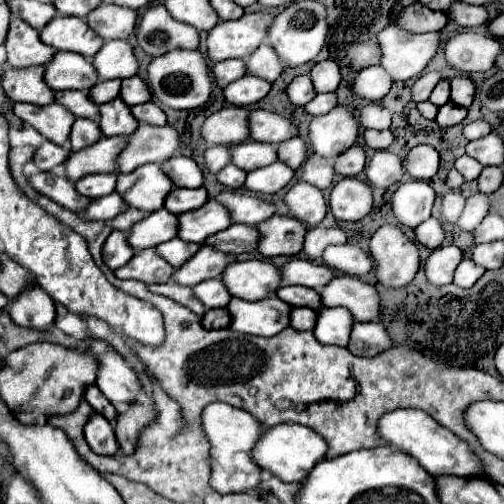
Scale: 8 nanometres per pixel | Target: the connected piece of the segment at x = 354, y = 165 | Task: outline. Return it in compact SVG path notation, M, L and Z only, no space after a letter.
M354 145L354 147L350 147L348 151L344 151L342 155L336 157L334 169L336 169L336 173L342 175L342 177L356 177L356 175L364 169L364 163L366 163L364 149Z

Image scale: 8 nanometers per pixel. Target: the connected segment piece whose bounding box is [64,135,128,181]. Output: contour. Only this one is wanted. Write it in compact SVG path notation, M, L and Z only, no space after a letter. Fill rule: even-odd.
M100 137L98 143L86 147L84 151L72 151L64 161L66 175L72 181L82 179L90 173L112 173L116 171L116 157L128 143L128 137Z

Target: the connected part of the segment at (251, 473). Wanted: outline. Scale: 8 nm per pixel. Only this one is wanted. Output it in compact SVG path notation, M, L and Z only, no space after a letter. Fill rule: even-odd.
M212 403L202 411L202 431L210 441L210 487L218 493L242 493L260 485L260 467L250 459L250 451L260 439L262 425L246 411L228 403Z

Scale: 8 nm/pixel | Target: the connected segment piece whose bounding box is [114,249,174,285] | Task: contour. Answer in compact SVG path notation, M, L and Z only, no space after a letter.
M144 249L134 255L132 261L128 261L124 267L114 271L120 279L136 279L142 283L168 283L174 269L160 259L160 255L154 249Z

